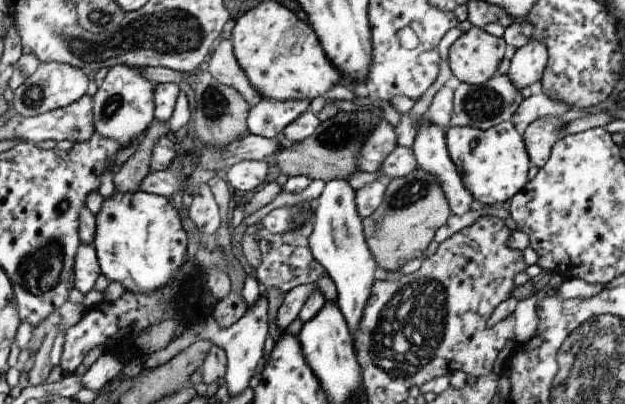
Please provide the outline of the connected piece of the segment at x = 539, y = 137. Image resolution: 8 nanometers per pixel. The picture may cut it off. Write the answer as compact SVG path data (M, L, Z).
M541 117L534 120L522 135L530 161L542 169L549 160L552 146L560 139L559 132L567 124L557 117Z

